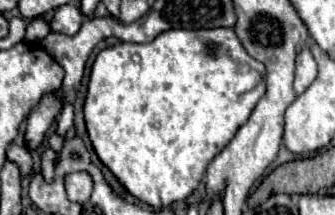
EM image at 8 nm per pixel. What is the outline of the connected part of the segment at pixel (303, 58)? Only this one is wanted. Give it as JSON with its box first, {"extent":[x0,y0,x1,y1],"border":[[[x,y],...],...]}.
{"extent":[295,46,317,94],"border":[[[305,46],[295,60],[295,92],[301,94],[317,76],[317,64],[313,60],[311,50]]]}

